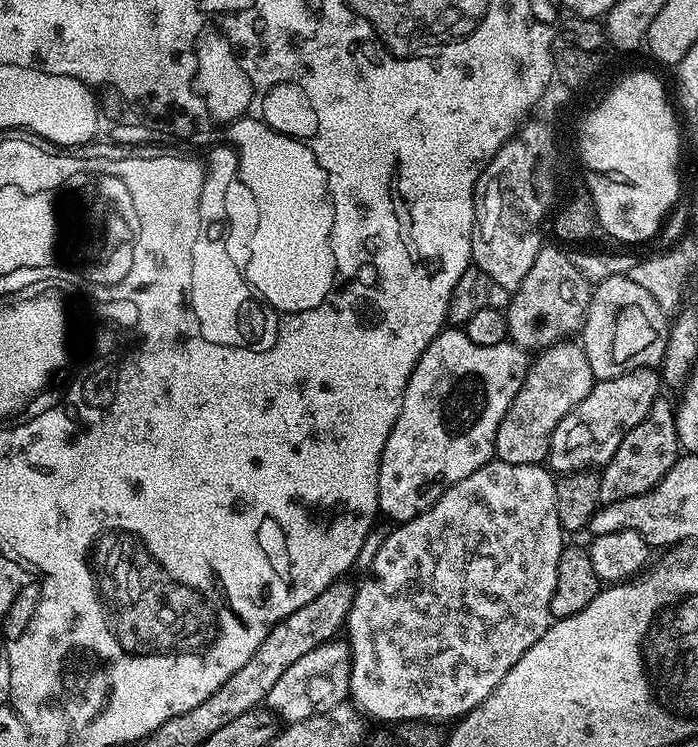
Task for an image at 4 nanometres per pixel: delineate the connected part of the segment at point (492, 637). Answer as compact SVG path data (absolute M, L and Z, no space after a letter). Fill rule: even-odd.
M495 458L488 461L470 478L462 478L454 486L447 488L421 516L413 520L397 523L396 528L380 544L380 549L372 556L372 573L361 584L355 585L354 602L350 606L346 639L352 652L352 669L350 670L350 686L348 694L351 703L365 717L373 716L376 720L385 720L388 726L395 726L401 720L420 720L423 722L455 722L465 716L474 706L478 706L506 678L506 674L546 634L552 620L550 614L550 598L554 598L554 582L558 582L558 558L566 547L566 533L558 522L558 506L556 505L556 480L547 467L539 464L514 466L510 462L502 462Z

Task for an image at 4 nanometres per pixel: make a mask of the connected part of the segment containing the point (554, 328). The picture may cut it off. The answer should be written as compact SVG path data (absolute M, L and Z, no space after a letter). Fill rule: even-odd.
M541 247L530 274L511 293L506 309L508 340L525 350L543 350L567 341L581 331L590 306L593 282L574 266L571 255L560 248Z

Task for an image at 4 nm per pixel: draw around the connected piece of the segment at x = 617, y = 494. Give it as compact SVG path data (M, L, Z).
M657 398L650 406L646 418L638 422L618 442L618 450L614 450L614 458L604 465L599 473L600 485L598 494L600 495L601 505L612 502L622 502L622 498L634 498L638 494L646 494L674 466L678 459L678 445L676 443L676 414L673 401Z

